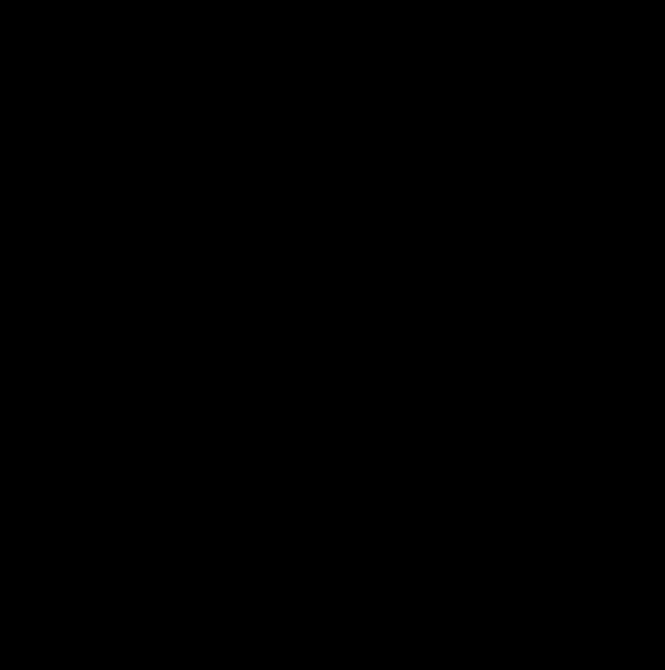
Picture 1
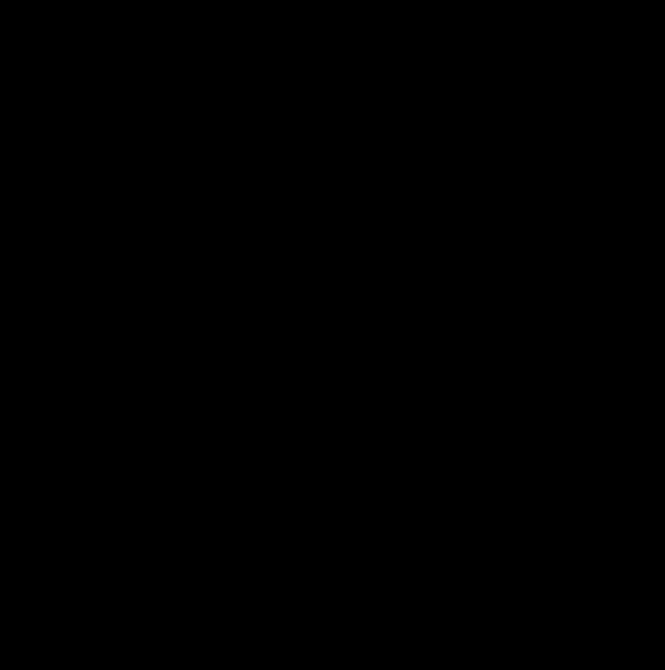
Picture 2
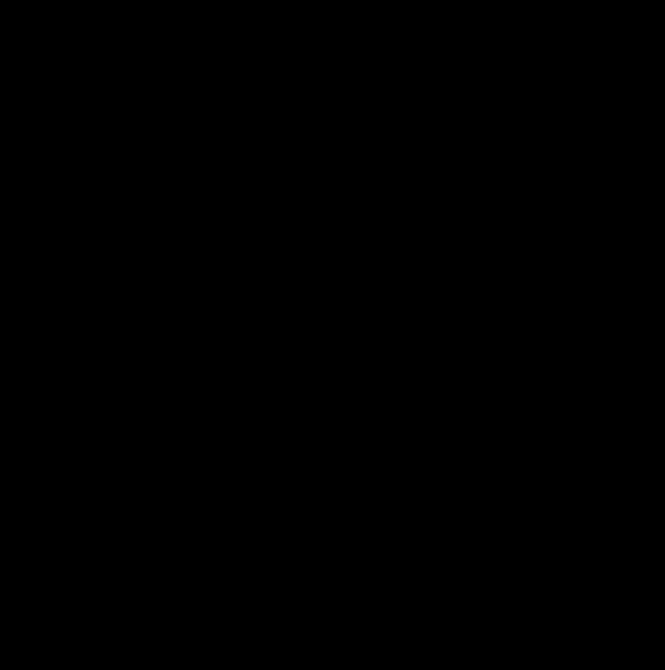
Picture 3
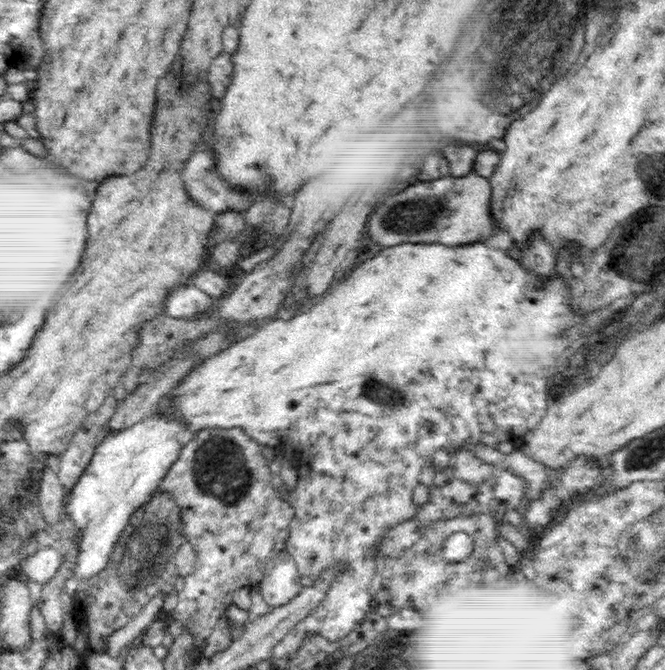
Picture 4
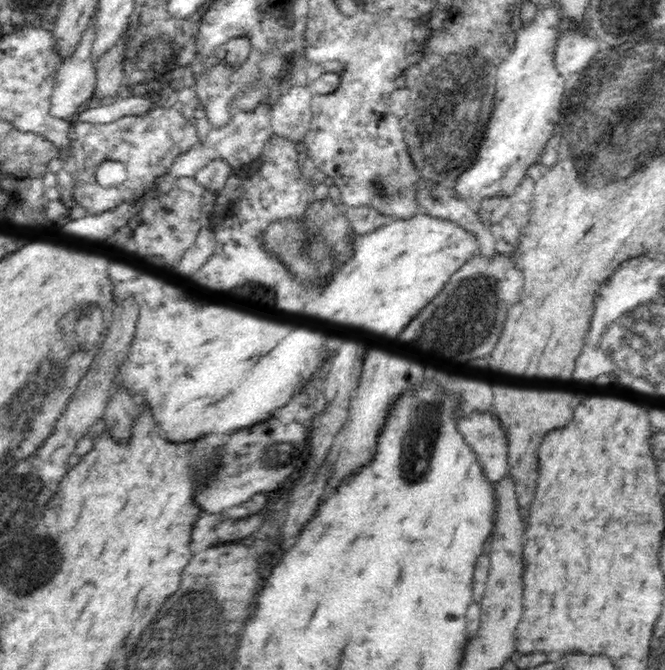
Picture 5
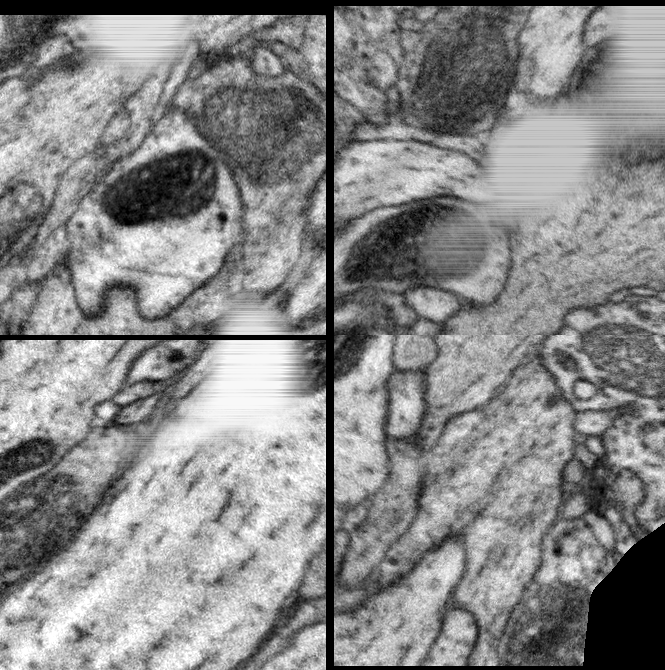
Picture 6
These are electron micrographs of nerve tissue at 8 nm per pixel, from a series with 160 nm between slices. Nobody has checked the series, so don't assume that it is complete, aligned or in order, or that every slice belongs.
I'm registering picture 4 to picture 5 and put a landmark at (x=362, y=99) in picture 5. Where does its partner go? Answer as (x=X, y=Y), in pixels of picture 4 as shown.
(x=216, y=576)

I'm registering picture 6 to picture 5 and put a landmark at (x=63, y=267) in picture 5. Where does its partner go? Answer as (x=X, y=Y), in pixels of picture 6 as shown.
(x=15, y=148)

